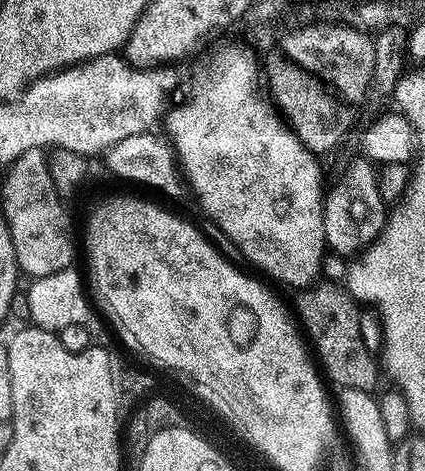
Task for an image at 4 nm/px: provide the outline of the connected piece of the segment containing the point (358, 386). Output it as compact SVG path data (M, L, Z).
M321 280L304 287L298 294L301 295L297 298L295 314L304 333L314 340L316 357L324 377L328 381L330 378L341 390L376 391L379 362L374 355L374 359L369 355L369 346L365 343L364 332L361 331L363 310L350 296L348 289L344 285L336 286L333 282Z

